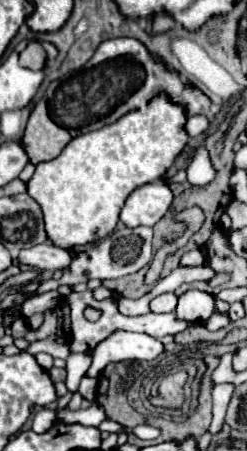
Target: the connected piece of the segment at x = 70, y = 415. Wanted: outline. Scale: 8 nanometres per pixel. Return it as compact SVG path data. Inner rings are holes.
M93 402L93 406L87 410L59 410L57 418L67 424L79 422L81 426L99 426L105 420L105 412L97 402Z

